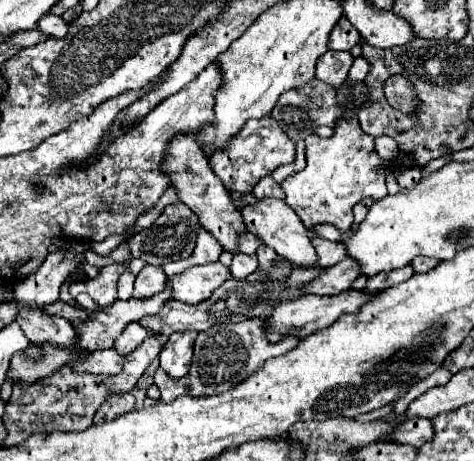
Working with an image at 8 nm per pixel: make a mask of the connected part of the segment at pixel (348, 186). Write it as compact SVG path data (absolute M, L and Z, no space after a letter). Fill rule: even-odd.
M356 82L338 88L338 108L342 108L336 120L334 134L322 138L312 134L306 138L306 168L294 176L288 176L280 186L284 192L284 202L296 210L304 226L312 224L332 224L340 230L352 226L352 206L364 198L380 200L388 194L384 184L384 174L380 172L380 156L374 150L374 138L362 132L358 124L358 112L370 102L368 84ZM352 102L352 108L350 108Z

